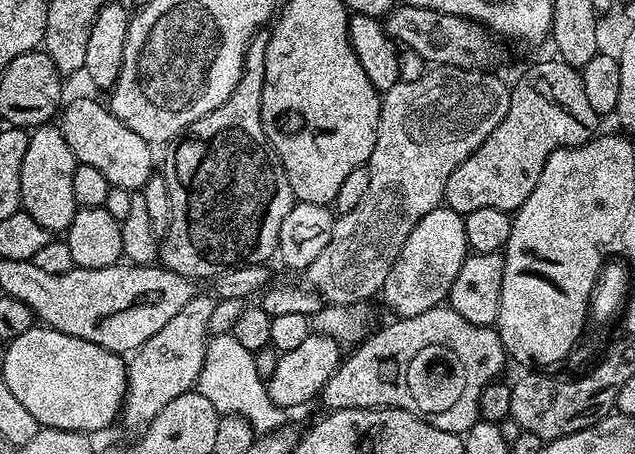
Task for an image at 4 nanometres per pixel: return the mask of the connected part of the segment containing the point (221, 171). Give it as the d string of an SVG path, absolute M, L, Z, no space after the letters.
M268 32L255 34L245 52L243 75L239 83L235 83L235 91L231 91L231 95L227 95L227 99L219 107L215 107L215 111L203 115L203 119L184 130L183 136L176 142L178 145L173 153L174 178L172 177L175 184L171 189L173 210L168 230L159 245L160 264L173 273L190 279L213 279L235 265L268 262L268 257L277 253L279 227L283 227L283 219L287 219L287 211L291 211L295 198L287 183L281 160L269 146L261 122L268 42Z

